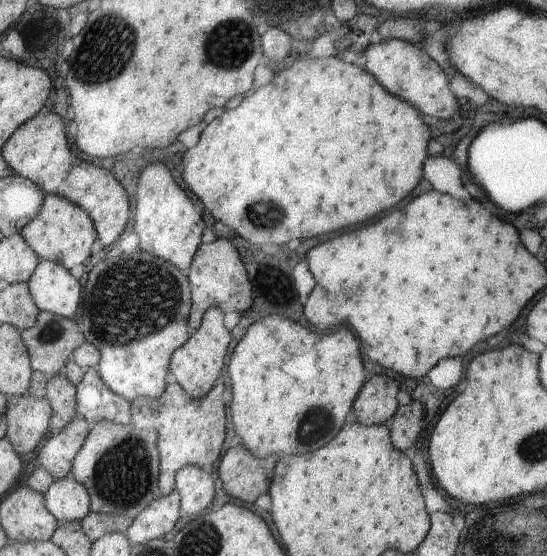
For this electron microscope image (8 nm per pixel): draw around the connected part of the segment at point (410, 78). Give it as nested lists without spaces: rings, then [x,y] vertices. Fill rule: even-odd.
[[[381,39],[364,49],[364,70],[372,75],[392,96],[411,104],[421,114],[448,120],[458,108],[457,98],[449,91],[449,75],[428,57],[424,50],[410,41]]]

